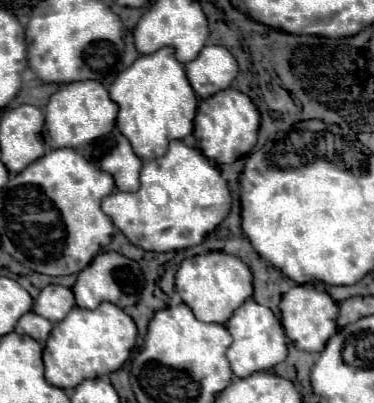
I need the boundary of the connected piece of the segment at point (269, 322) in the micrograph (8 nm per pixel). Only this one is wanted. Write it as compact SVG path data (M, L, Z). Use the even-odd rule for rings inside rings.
M249 298L241 308L237 308L237 312L233 312L227 322L227 330L233 336L233 344L227 350L227 360L233 374L239 378L245 378L259 370L271 370L287 358L287 338L281 322L267 306L257 304L253 298Z

